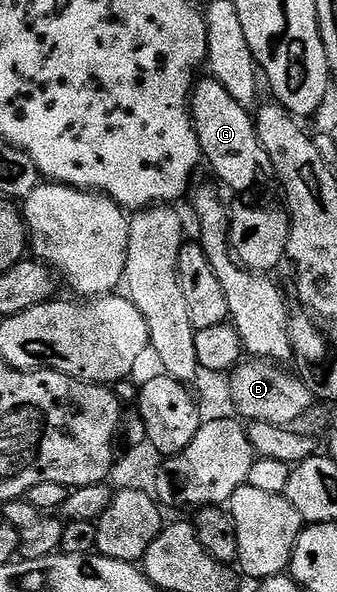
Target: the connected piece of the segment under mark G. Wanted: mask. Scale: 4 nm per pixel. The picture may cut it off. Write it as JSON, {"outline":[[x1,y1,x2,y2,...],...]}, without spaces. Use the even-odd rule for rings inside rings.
{"outline":[[211,75,205,77,205,81,195,82,192,91,192,122,200,140,203,160,216,172,217,179,226,188,233,189,236,193,244,193,247,189,255,187,256,180,263,175,264,169,266,173,269,168,268,156,262,143,258,143,258,131,253,114,242,103,238,103,238,99,234,99,234,95,230,95,230,91,226,91,226,87,222,87,222,83,218,83,215,77]]}

